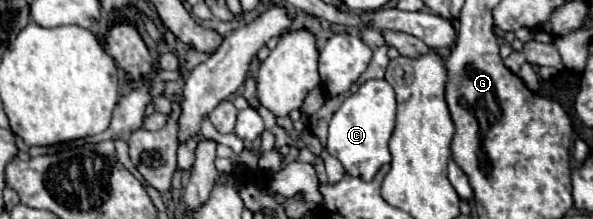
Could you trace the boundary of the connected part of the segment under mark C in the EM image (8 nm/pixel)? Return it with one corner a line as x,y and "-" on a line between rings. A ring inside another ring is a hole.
368,79
358,87
356,93
348,95
340,109
332,115
326,151
344,165
348,175
360,177
362,181
372,181
376,171
384,163
390,163
388,139
394,131
394,115
396,97
390,83
386,79

